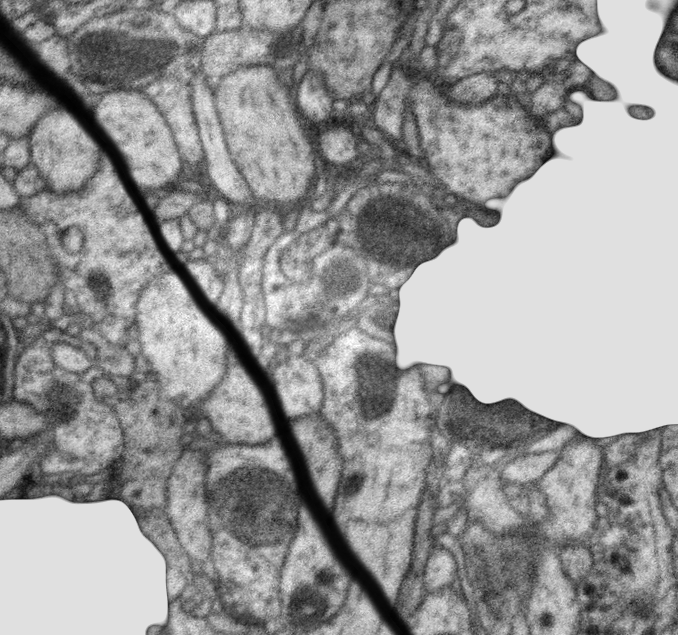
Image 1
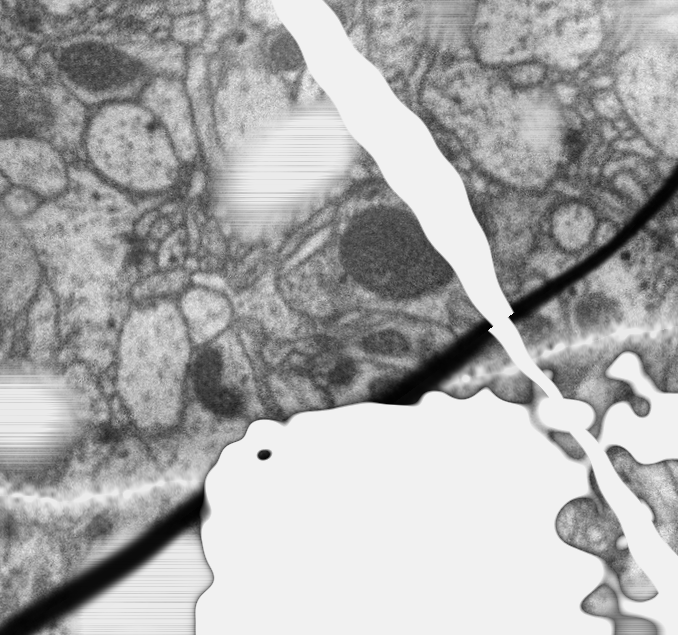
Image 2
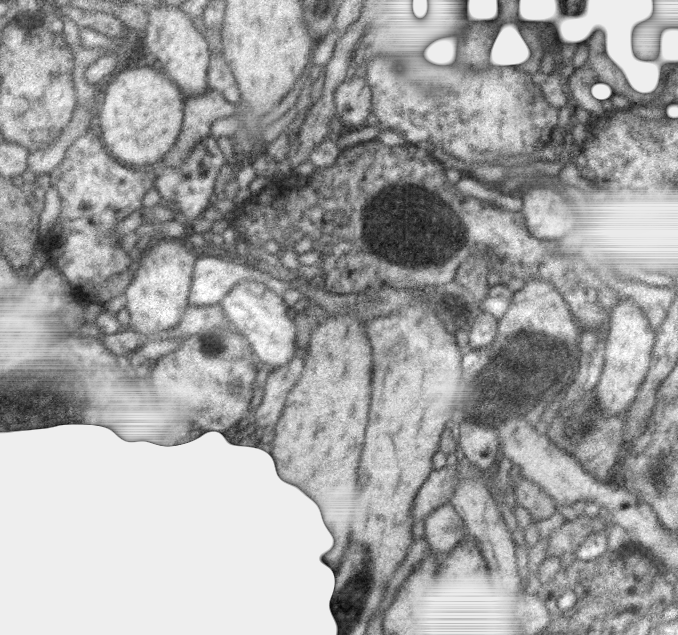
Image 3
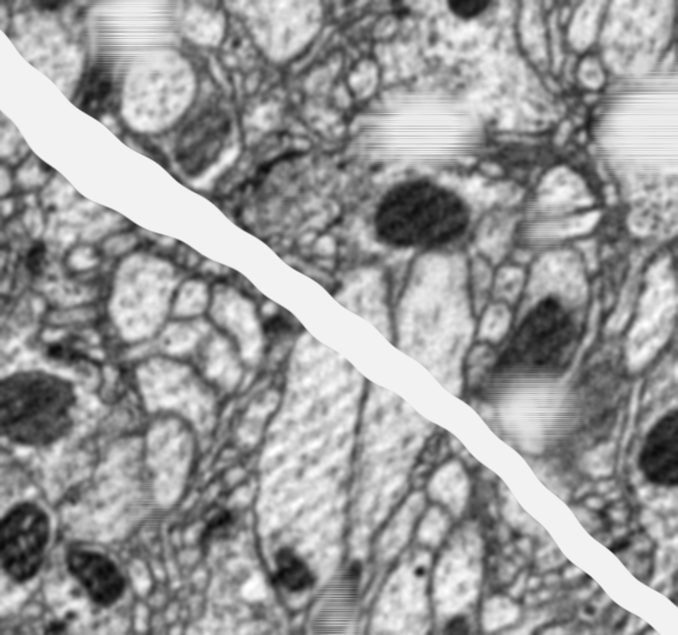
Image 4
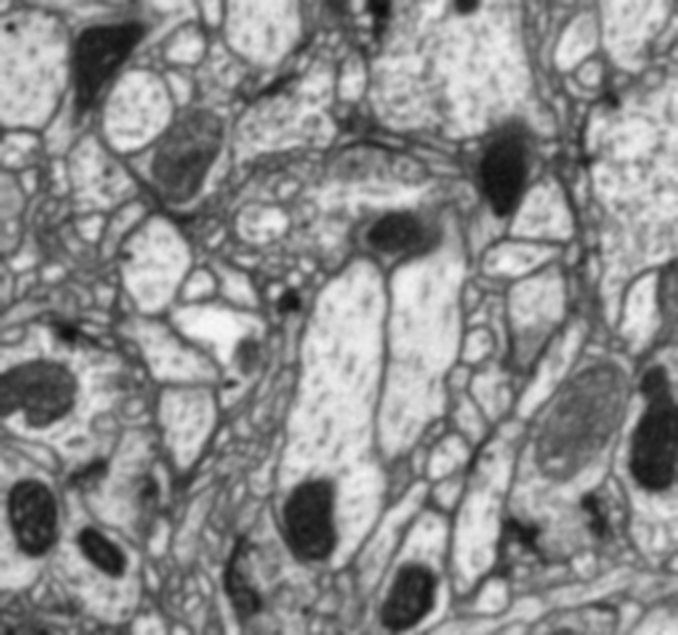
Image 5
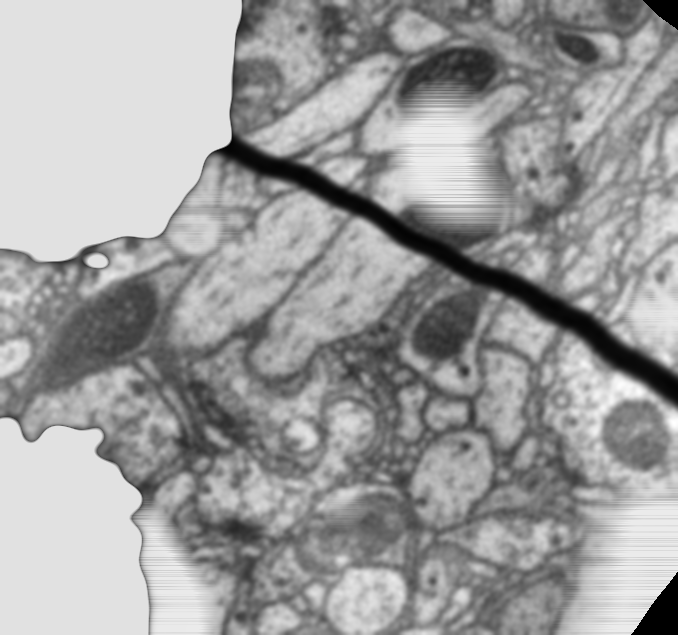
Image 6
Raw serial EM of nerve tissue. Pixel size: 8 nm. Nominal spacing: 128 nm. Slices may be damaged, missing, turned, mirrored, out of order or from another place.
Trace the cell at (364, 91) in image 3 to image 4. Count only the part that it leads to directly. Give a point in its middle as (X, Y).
(364, 76)

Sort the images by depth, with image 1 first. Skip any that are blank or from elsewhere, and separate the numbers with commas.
1, 2, 3, 4, 5, 6

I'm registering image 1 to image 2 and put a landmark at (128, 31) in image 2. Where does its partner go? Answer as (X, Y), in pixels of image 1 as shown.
(135, 16)

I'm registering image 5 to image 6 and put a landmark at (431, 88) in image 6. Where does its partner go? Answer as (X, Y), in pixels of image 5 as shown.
(419, 566)

